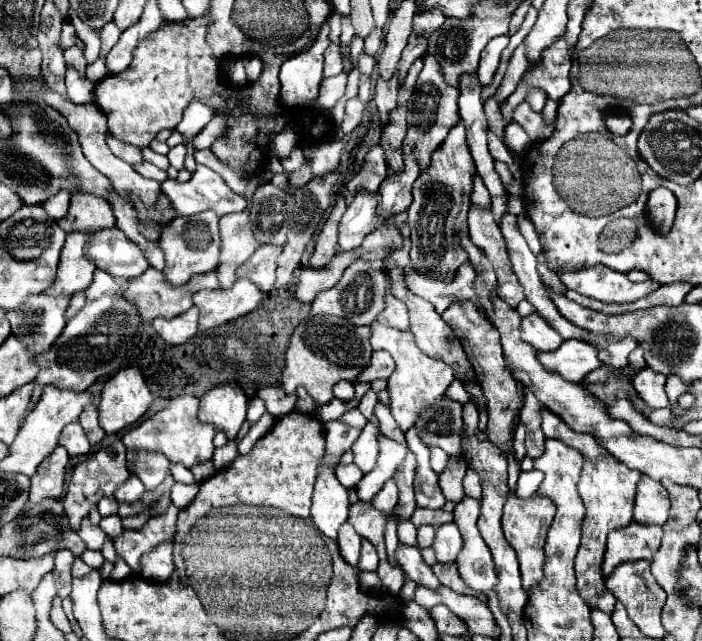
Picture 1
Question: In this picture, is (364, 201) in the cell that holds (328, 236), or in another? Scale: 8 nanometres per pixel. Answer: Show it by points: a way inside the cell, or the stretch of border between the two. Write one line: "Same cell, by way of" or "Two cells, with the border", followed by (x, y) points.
Two cells, with the border (339, 250), (338, 229), (339, 224), (341, 223), (341, 218), (343, 217), (343, 214), (345, 214), (348, 205)

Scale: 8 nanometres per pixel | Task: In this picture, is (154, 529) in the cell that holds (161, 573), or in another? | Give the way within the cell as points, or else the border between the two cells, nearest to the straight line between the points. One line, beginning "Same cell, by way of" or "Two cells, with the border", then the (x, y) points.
Two cells, with the border (141, 574), (141, 558), (145, 554), (148, 554), (151, 550), (157, 548), (158, 545), (164, 544), (165, 542), (173, 542)

